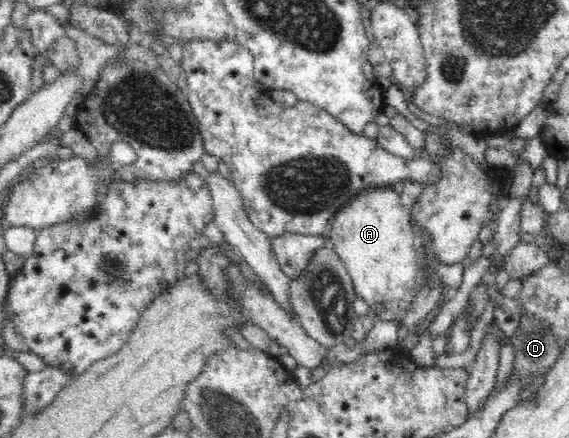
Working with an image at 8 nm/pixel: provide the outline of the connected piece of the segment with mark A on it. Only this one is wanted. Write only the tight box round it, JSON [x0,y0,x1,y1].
[327,187,420,321]

